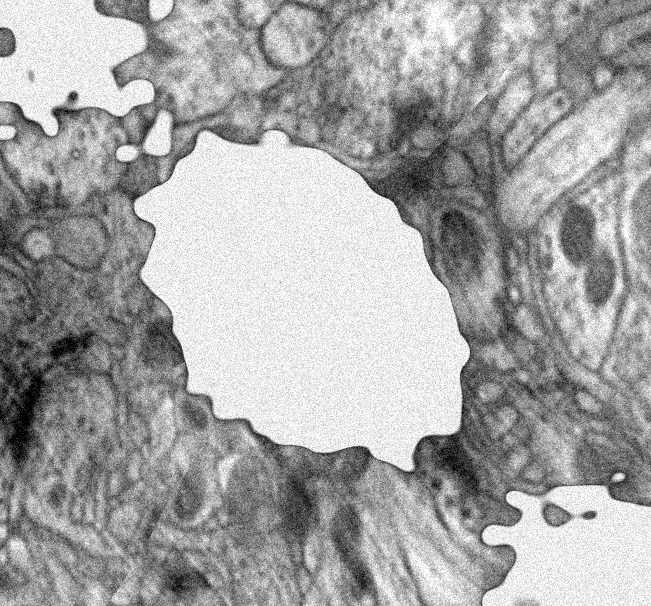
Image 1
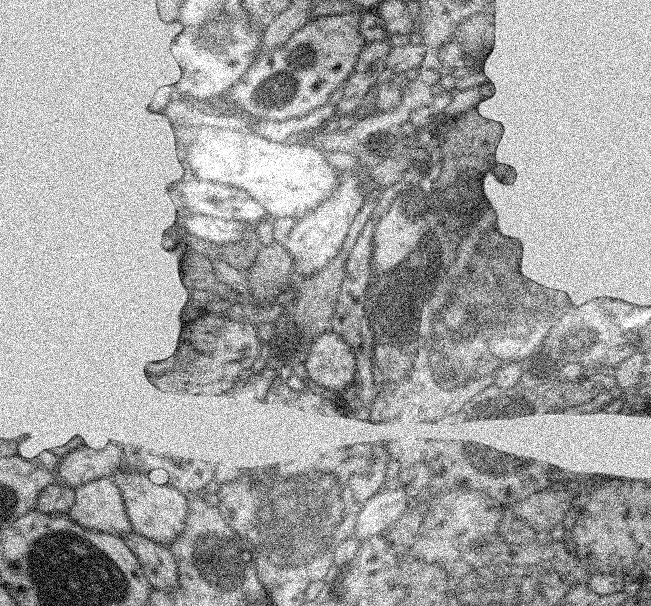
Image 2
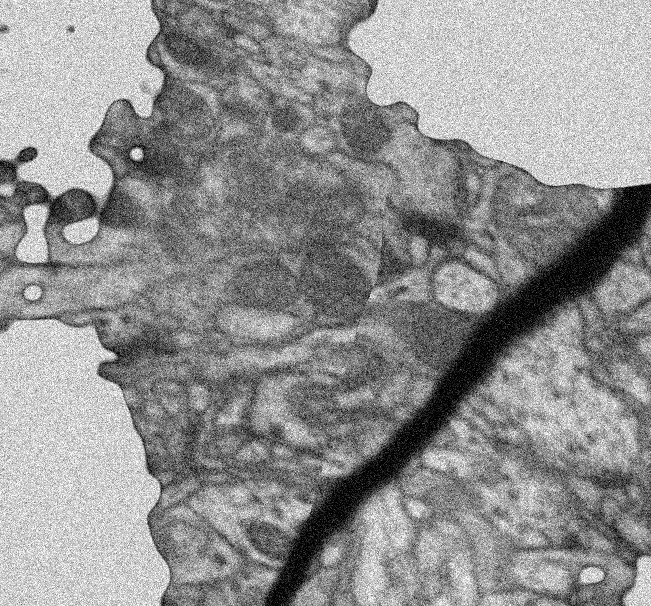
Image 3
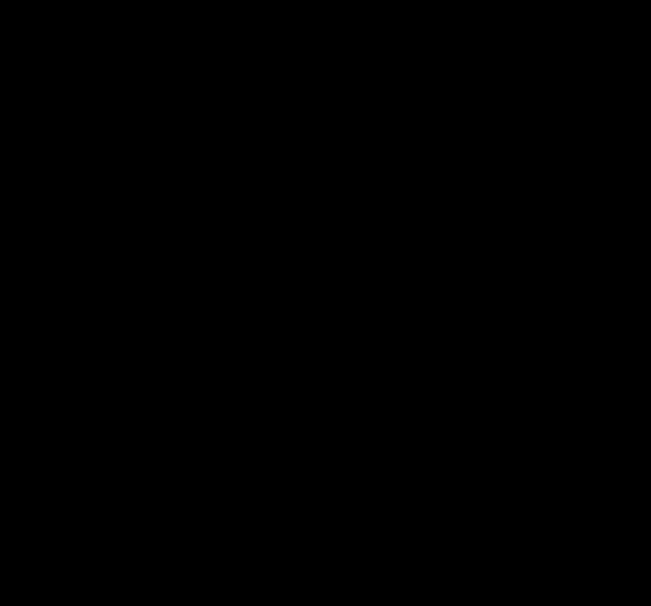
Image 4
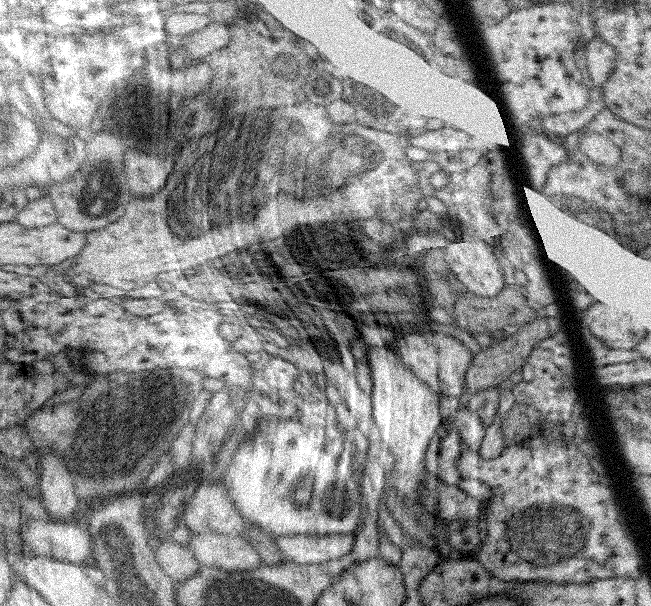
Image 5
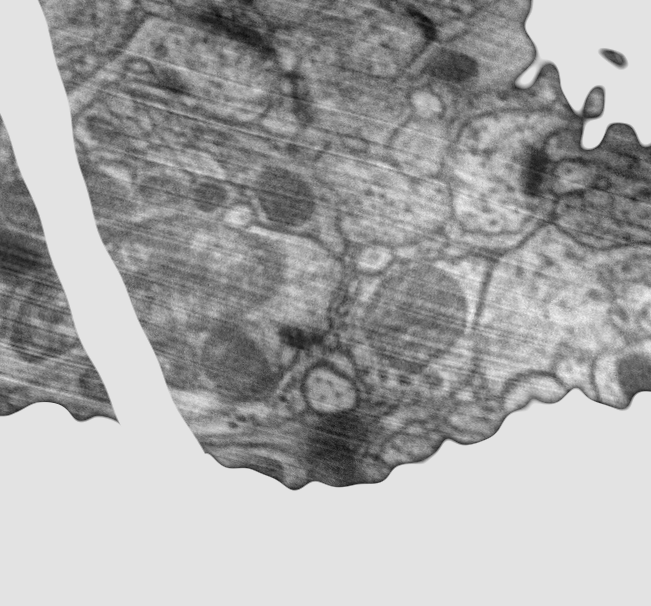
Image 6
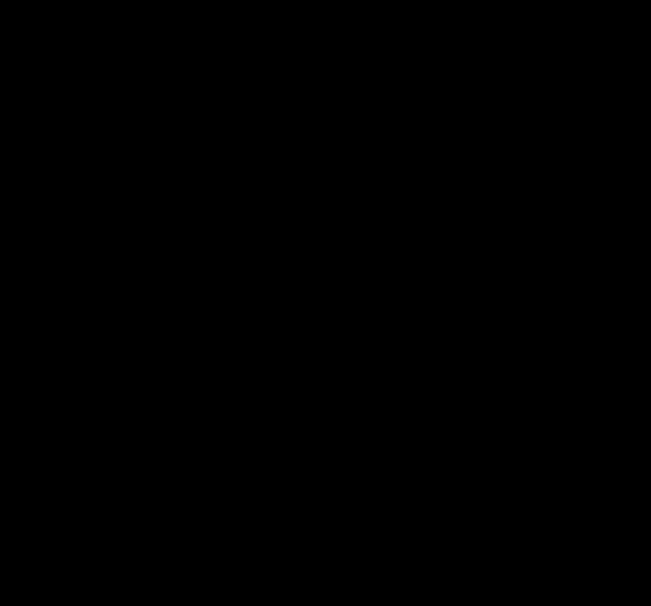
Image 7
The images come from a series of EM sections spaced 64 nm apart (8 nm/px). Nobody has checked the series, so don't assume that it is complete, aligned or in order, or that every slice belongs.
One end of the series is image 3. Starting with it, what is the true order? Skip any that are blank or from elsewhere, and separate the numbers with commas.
3, 1, 6, 2, 5

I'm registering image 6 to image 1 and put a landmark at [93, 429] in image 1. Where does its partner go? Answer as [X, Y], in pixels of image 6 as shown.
[207, 95]

